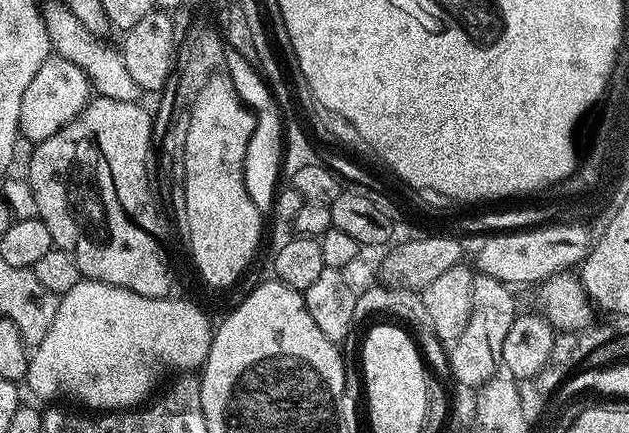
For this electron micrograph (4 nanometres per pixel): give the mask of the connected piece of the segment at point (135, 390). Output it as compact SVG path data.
M77 282L71 292L60 295L55 320L47 336L32 351L27 375L30 388L41 398L81 401L93 412L120 412L150 397L149 385L156 380L160 366L181 370L177 372L196 371L209 354L215 330L212 325L209 327L208 316L195 303L173 297L148 298L121 286L108 286L106 282Z

